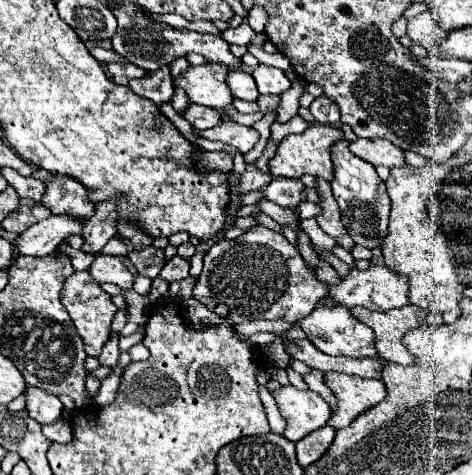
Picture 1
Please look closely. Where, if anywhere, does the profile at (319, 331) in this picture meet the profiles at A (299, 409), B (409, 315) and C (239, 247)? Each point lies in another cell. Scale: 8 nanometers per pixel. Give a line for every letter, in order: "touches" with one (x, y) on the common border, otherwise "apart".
A: apart
B: touches (367, 327)
C: touches (306, 315)

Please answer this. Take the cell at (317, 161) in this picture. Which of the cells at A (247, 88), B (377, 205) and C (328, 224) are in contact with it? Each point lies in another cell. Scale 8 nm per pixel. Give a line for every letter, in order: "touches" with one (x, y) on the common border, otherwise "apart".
A: apart
B: touches (330, 158)
C: touches (323, 179)

